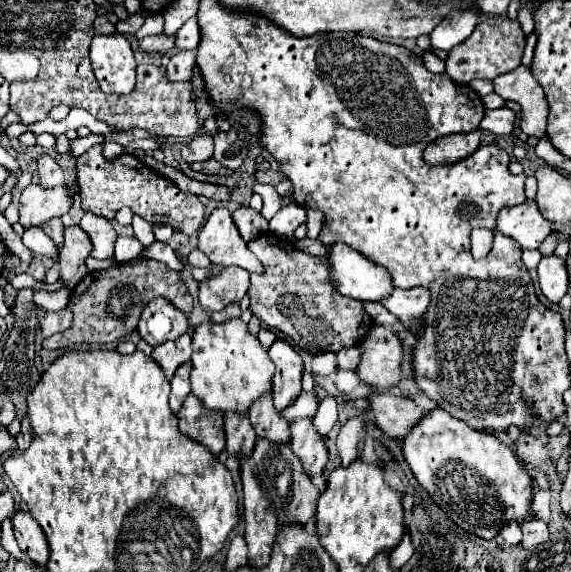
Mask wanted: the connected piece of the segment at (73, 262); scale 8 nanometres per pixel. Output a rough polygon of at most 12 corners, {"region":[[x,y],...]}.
{"region":[[79,225],[65,229],[59,253],[61,279],[75,287],[87,273],[93,249]]}

